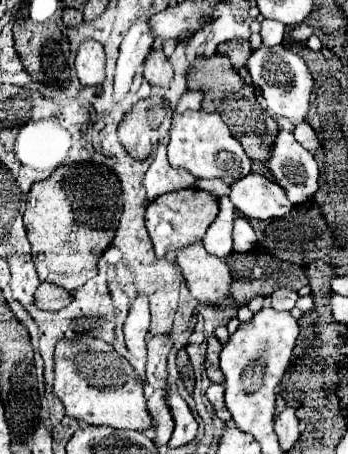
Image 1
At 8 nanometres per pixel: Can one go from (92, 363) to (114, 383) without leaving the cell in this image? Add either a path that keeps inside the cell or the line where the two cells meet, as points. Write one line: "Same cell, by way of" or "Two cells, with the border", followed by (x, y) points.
Same cell, by way of (100, 373)

